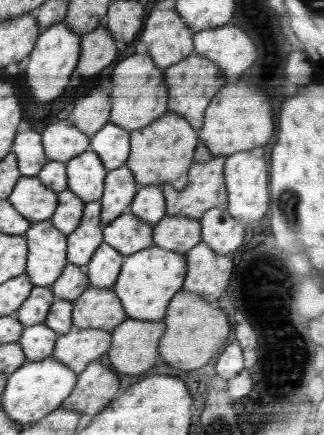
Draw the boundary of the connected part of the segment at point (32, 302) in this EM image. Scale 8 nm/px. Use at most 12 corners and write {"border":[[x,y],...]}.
{"border":[[34,285],[16,310],[25,327],[43,323],[54,302],[51,286]]}

